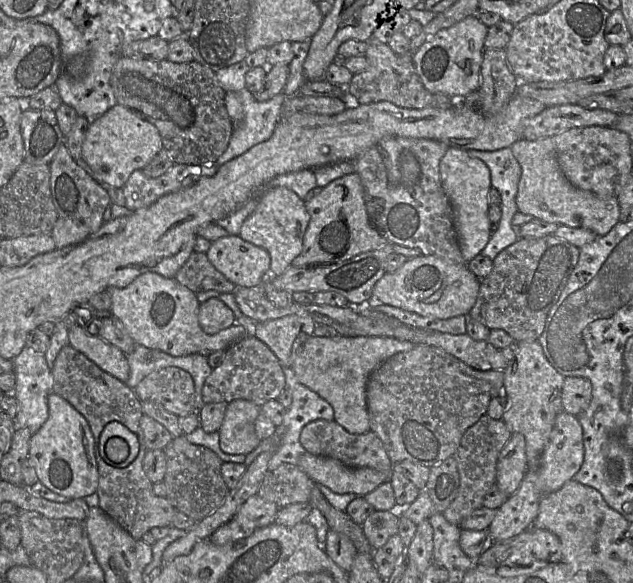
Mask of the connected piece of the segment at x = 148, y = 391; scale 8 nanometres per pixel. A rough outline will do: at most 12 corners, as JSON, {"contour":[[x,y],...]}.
{"contour":[[177,367],[144,377],[133,389],[176,416],[198,415],[195,384]]}

